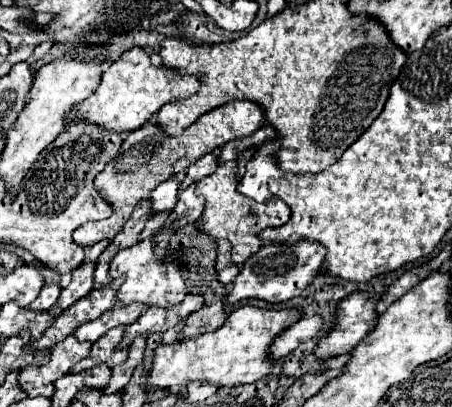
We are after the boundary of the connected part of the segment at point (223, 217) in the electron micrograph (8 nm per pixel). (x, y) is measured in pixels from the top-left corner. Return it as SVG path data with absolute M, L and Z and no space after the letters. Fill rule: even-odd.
M225 161L217 167L217 171L213 175L209 175L207 179L201 179L197 183L197 193L201 193L205 197L205 211L201 215L201 229L205 233L209 233L213 239L219 237L227 237L233 245L231 249L231 259L233 263L241 265L247 257L255 255L261 247L263 247L263 239L259 239L259 231L263 231L265 227L277 227L289 221L289 207L287 203L283 203L279 197L271 197L265 203L257 203L247 199L245 195L239 195L237 191L237 163L235 161Z

